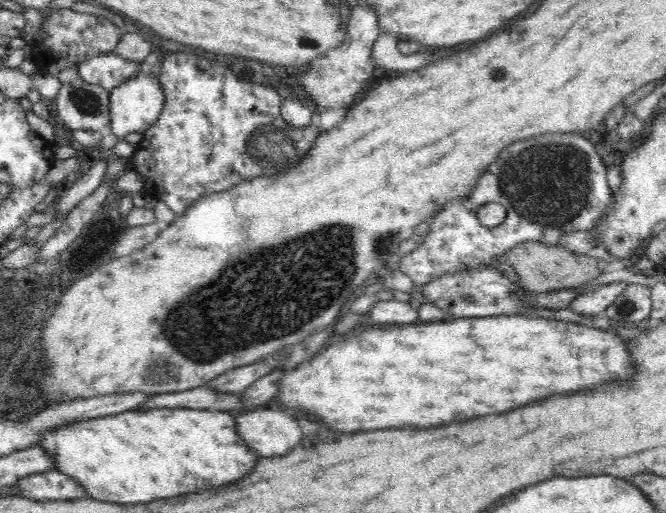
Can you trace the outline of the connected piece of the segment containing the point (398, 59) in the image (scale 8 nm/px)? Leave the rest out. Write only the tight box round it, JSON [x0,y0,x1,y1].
[372,34,436,72]

